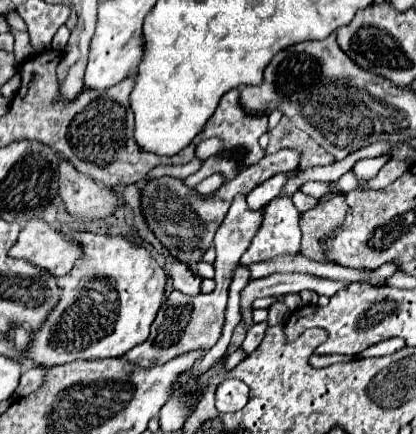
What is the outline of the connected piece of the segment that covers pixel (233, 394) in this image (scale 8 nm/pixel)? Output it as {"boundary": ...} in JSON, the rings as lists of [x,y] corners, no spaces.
{"boundary":[[[226,379],[216,389],[216,409],[220,413],[232,413],[246,405],[248,387],[240,379]]]}

